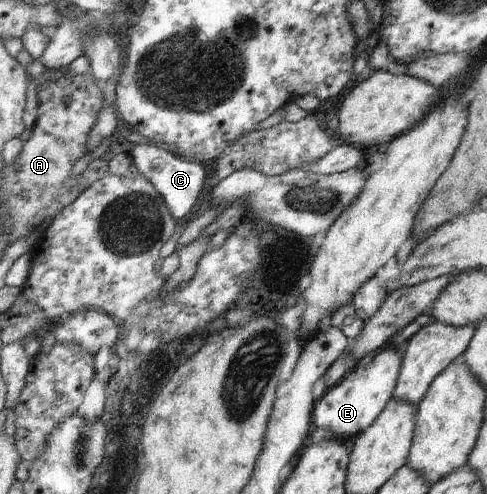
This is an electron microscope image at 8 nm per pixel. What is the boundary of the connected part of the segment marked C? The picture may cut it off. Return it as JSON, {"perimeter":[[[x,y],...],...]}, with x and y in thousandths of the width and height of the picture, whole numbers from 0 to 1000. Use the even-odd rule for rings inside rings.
{"perimeter":[[[267,289],[267,294],[267,318],[271,318],[277,338],[316,372],[316,379],[322,379],[341,405],[353,435],[361,443],[386,439],[386,431],[394,427],[394,419],[402,415],[402,407],[419,383],[419,366],[423,366],[419,334],[363,316],[357,308],[322,298],[320,291]]]}

